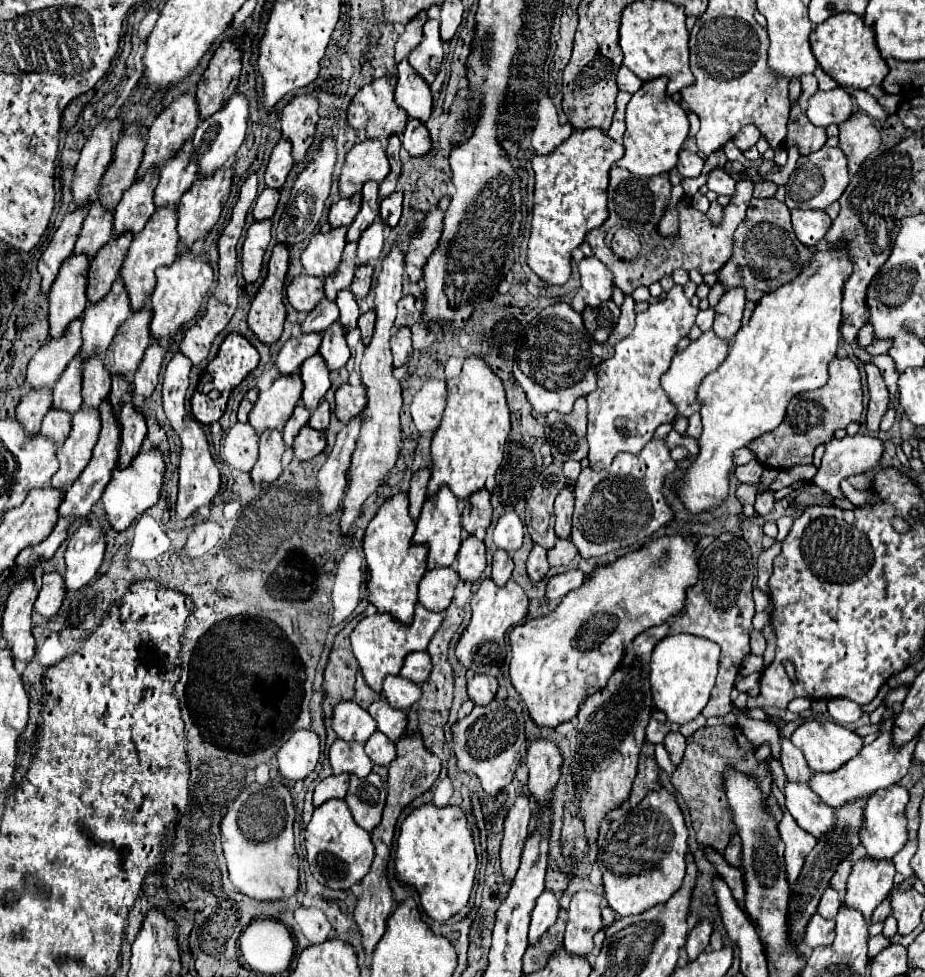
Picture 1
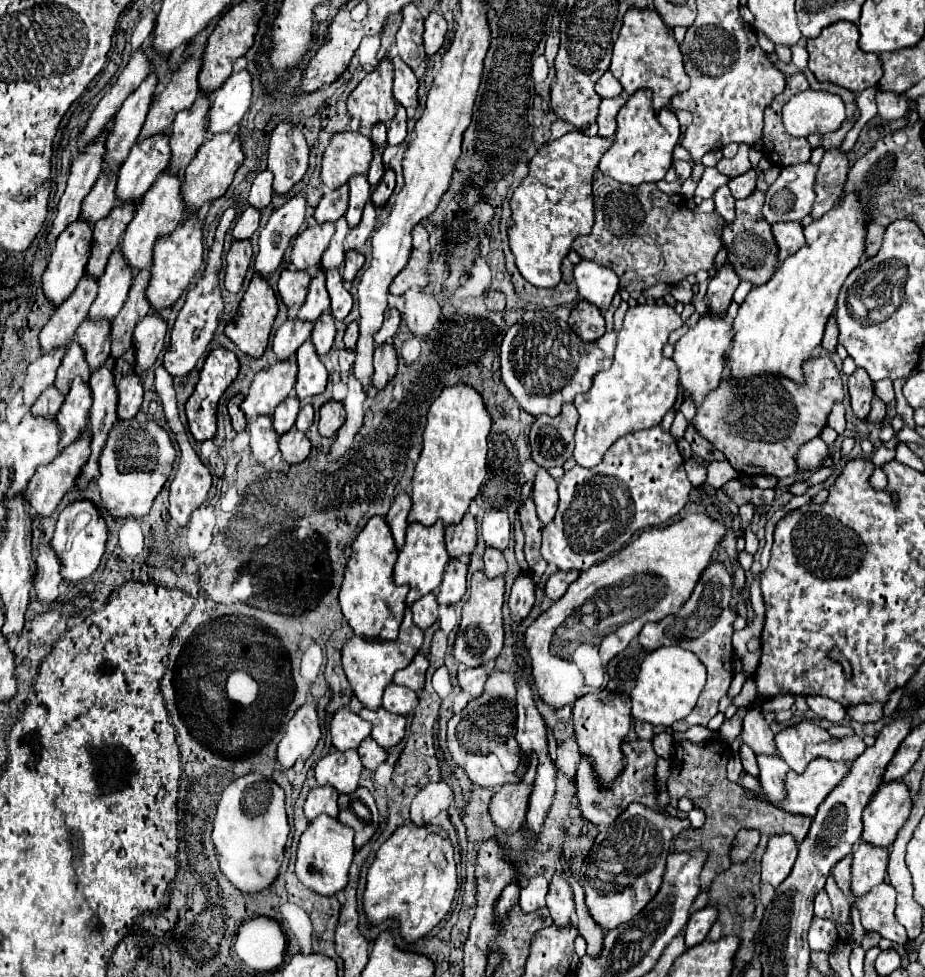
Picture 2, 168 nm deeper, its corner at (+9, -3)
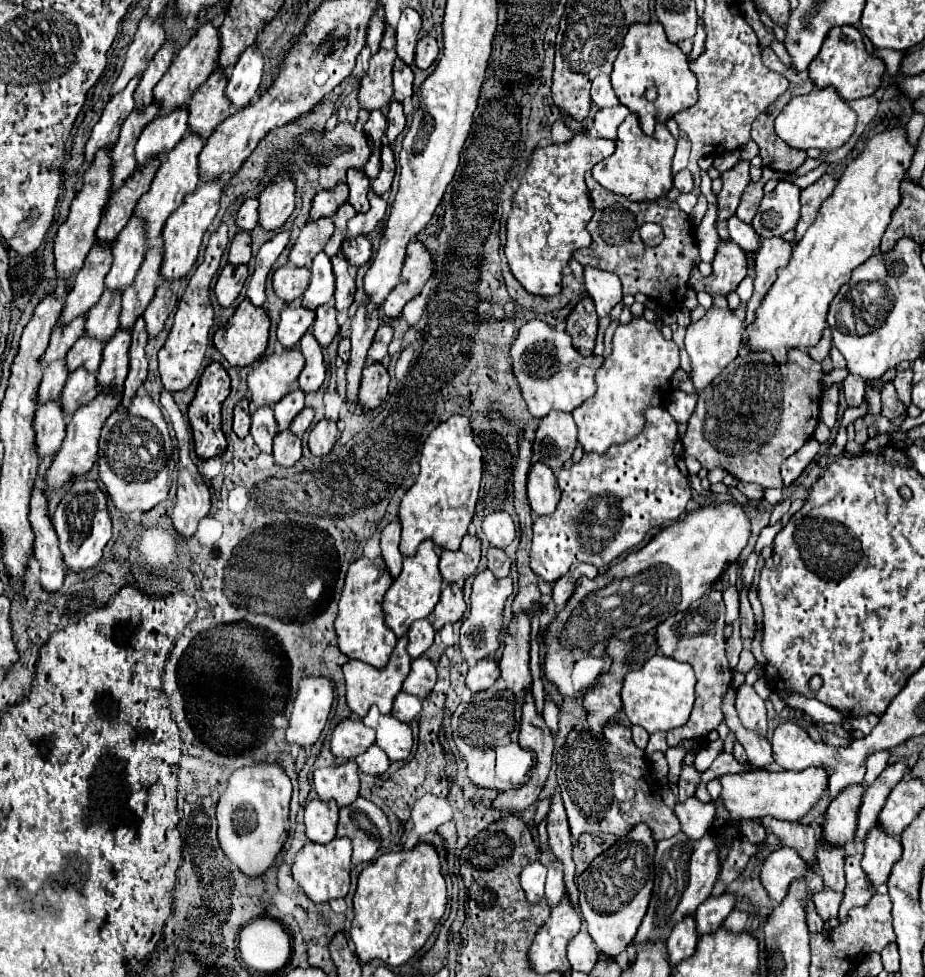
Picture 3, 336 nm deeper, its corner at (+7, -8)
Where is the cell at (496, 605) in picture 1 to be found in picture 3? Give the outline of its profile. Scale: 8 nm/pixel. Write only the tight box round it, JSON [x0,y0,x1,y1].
[460,571,512,665]

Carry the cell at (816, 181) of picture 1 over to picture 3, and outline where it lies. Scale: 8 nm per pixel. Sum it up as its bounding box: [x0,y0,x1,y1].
[752,181,800,237]

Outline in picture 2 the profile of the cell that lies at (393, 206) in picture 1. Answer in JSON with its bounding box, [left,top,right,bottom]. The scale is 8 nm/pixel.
[372,166,394,208]

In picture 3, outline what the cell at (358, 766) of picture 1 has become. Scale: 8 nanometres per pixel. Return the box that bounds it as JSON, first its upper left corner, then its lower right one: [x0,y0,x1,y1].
[314,761,360,807]

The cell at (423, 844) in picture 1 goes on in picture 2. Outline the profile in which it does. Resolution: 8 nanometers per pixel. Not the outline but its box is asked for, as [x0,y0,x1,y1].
[364,822,458,942]

